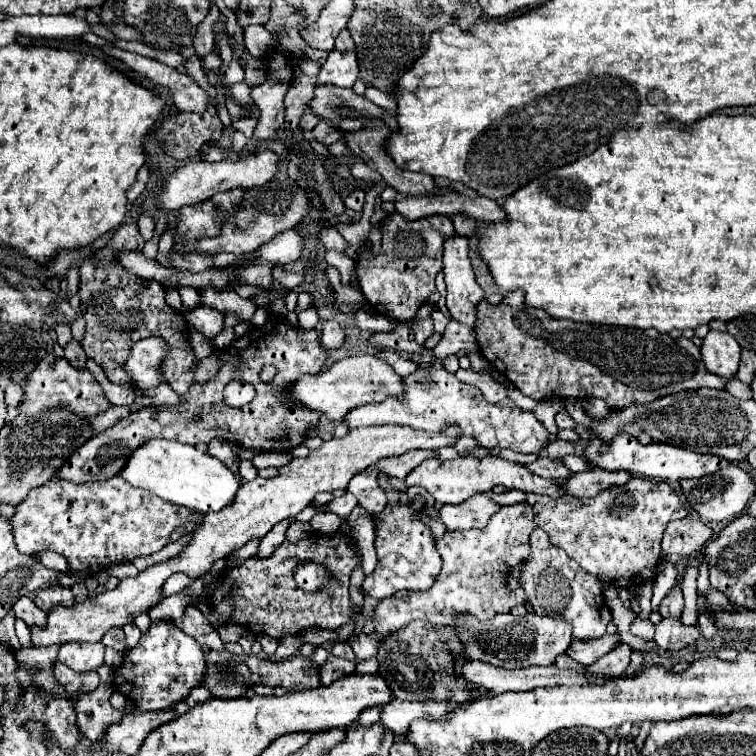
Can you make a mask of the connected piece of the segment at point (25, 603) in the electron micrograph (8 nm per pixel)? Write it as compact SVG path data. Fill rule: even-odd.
M23 597L13 607L17 619L25 621L27 627L45 627L47 625L47 613L41 611L29 597Z

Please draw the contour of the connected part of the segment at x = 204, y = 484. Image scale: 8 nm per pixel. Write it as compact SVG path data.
M151 439L143 447L135 449L127 467L119 473L127 483L139 489L147 489L169 503L187 507L191 513L211 513L221 511L223 507L235 501L235 493L241 487L239 477L219 459L211 457L209 453L197 451L193 445L185 445L179 441L167 439Z

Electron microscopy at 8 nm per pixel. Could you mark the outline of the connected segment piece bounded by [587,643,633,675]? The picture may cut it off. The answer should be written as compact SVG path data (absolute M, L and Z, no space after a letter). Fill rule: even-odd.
M617 643L607 655L603 655L595 665L591 665L587 671L595 673L609 673L609 675L623 675L629 659L631 659L633 649L627 643Z

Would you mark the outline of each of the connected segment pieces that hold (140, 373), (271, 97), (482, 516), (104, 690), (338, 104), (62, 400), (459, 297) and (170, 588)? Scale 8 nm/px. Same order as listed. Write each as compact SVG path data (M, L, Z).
M161 337L141 339L133 345L125 369L131 373L135 387L151 389L161 385L161 363L167 355L167 343Z
M265 81L263 85L251 89L251 99L259 107L257 129L253 133L257 139L273 137L279 131L279 127L283 125L283 117L285 117L283 97L289 87L291 87L291 83Z
M479 493L467 499L467 503L443 505L439 511L439 519L447 525L447 531L483 529L499 509L501 507L487 493Z
M103 664L97 669L100 685L91 693L81 694L76 697L75 713L77 713L77 725L81 733L85 733L89 739L97 739L111 723L119 723L127 713L135 711L135 705L127 705L123 711L113 709L110 697L115 691L112 669Z
M315 85L315 97L311 99L309 109L319 119L331 123L331 127L343 131L359 131L363 119L371 119L371 115L383 117L383 111L363 95L333 85Z
M47 355L27 377L25 401L19 405L19 413L41 415L45 409L55 409L61 405L65 405L79 417L95 417L109 407L109 401L103 395L101 385L87 369L75 369L67 359L55 359L55 355Z
M451 237L445 245L445 283L447 283L447 309L453 321L473 327L477 317L477 305L483 301L485 293L477 285L471 259L469 259L469 239Z
M175 575L171 579L167 579L167 583L163 585L163 597L171 597L173 593L181 591L185 585L189 585L191 579L183 579L183 575Z

